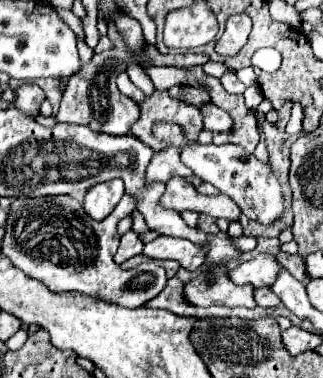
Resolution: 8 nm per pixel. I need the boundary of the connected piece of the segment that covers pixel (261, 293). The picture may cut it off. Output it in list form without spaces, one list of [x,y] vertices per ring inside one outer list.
[[[257,288],[255,290],[257,306],[279,306],[281,300],[277,300],[277,294],[271,288]]]

